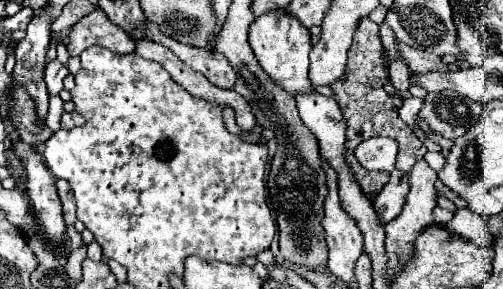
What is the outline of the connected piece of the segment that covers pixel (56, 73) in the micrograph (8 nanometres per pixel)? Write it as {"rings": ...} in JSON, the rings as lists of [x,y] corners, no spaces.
{"rings":[[[58,60],[46,64],[46,70],[44,70],[44,82],[48,86],[48,92],[50,94],[60,94],[60,90],[64,88],[64,78],[68,76],[68,68],[62,66]]]}

